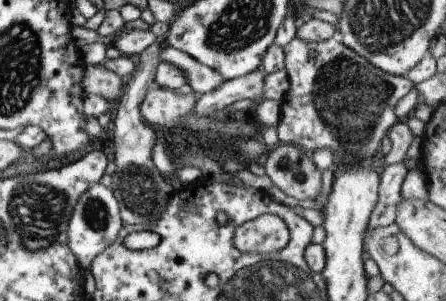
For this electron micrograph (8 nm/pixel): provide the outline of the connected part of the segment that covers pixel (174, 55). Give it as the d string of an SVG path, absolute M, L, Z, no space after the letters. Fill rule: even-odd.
M172 46L160 50L160 60L180 68L188 80L188 89L195 92L197 96L216 90L224 78L209 66L199 63L198 60L187 55L185 52Z

